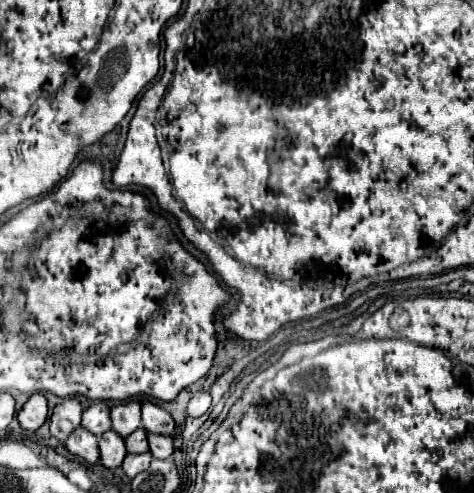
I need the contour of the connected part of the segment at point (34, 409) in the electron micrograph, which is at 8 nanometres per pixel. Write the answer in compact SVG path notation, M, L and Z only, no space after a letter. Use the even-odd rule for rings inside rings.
M32 394L18 412L20 426L32 432L38 430L46 422L46 418L48 418L48 400L42 394Z

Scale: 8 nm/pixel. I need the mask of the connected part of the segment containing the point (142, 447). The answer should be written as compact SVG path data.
M142 428L134 430L130 436L124 438L126 440L126 450L134 452L134 454L142 454L148 452L148 432L144 432Z

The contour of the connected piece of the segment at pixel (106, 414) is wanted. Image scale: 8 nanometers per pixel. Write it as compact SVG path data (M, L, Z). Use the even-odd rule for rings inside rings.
M96 402L96 404L90 404L84 414L82 414L82 426L86 430L90 430L92 434L100 436L104 434L106 430L112 428L112 422L110 422L110 408L102 402Z

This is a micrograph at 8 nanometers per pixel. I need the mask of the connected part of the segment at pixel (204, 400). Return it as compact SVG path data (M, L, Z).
M196 392L188 404L188 414L190 416L200 416L204 414L212 404L212 396L210 392Z

